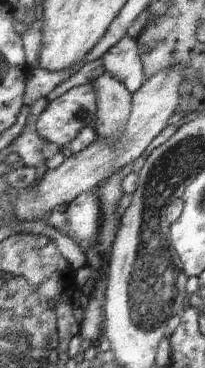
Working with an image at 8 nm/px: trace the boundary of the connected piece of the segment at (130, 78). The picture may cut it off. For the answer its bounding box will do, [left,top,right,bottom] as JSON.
[101,35,145,94]

